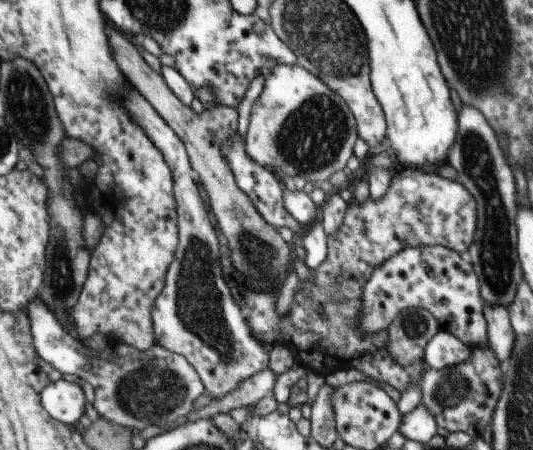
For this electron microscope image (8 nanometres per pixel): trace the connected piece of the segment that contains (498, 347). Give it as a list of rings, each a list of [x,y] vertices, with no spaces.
[[[485,302],[483,313],[487,322],[487,344],[501,364],[511,355],[516,334],[509,319],[509,310],[504,305]]]

